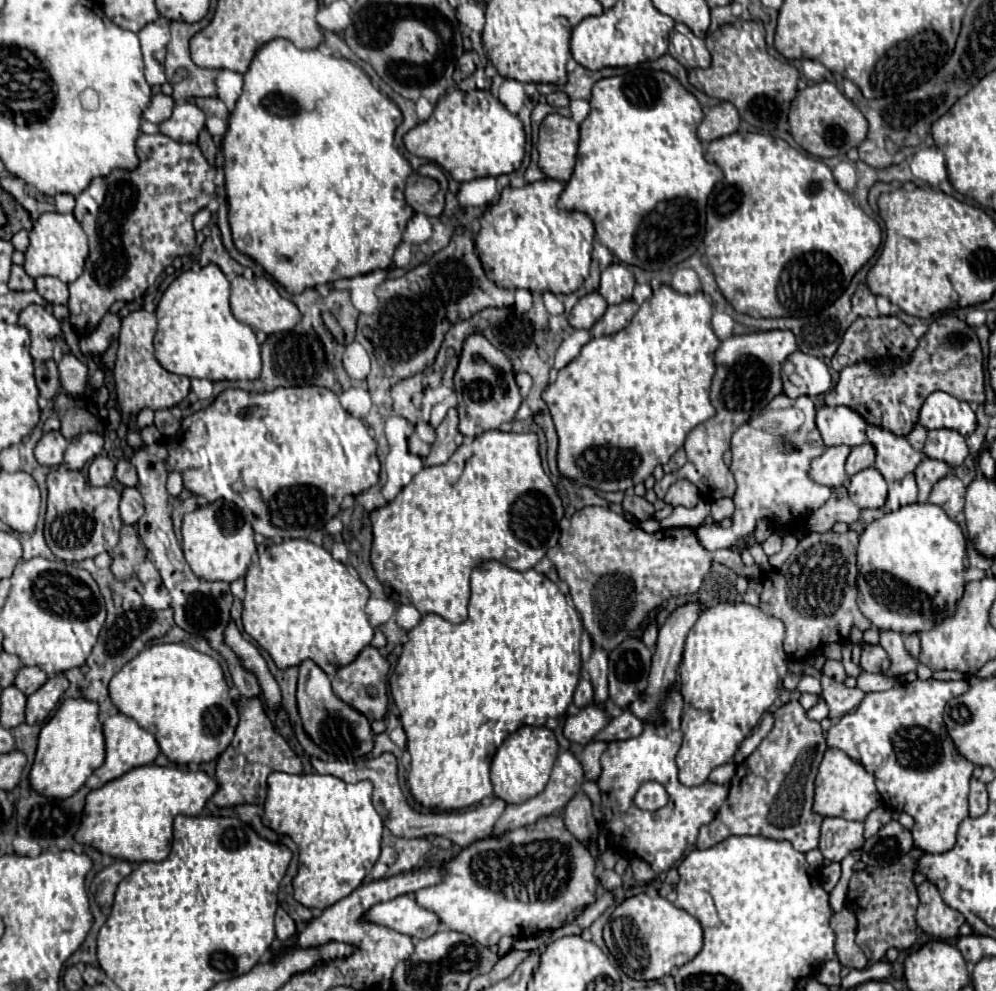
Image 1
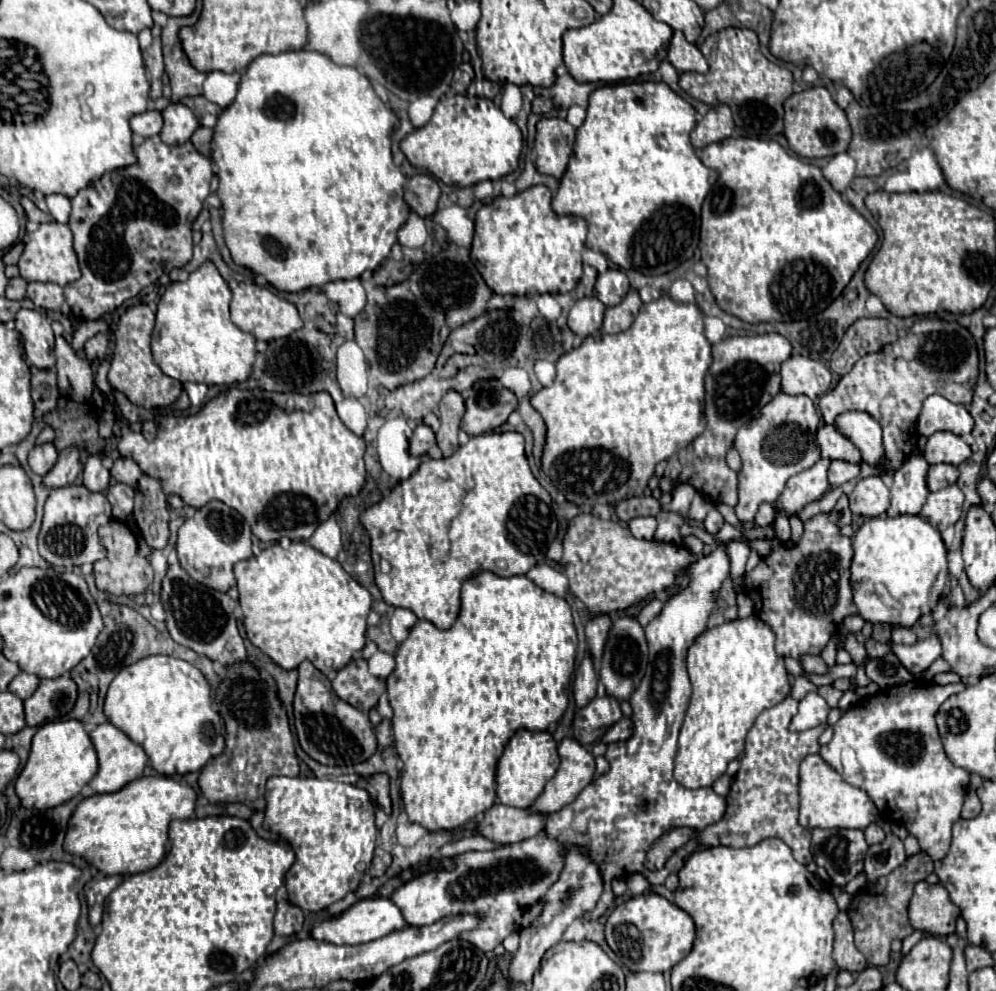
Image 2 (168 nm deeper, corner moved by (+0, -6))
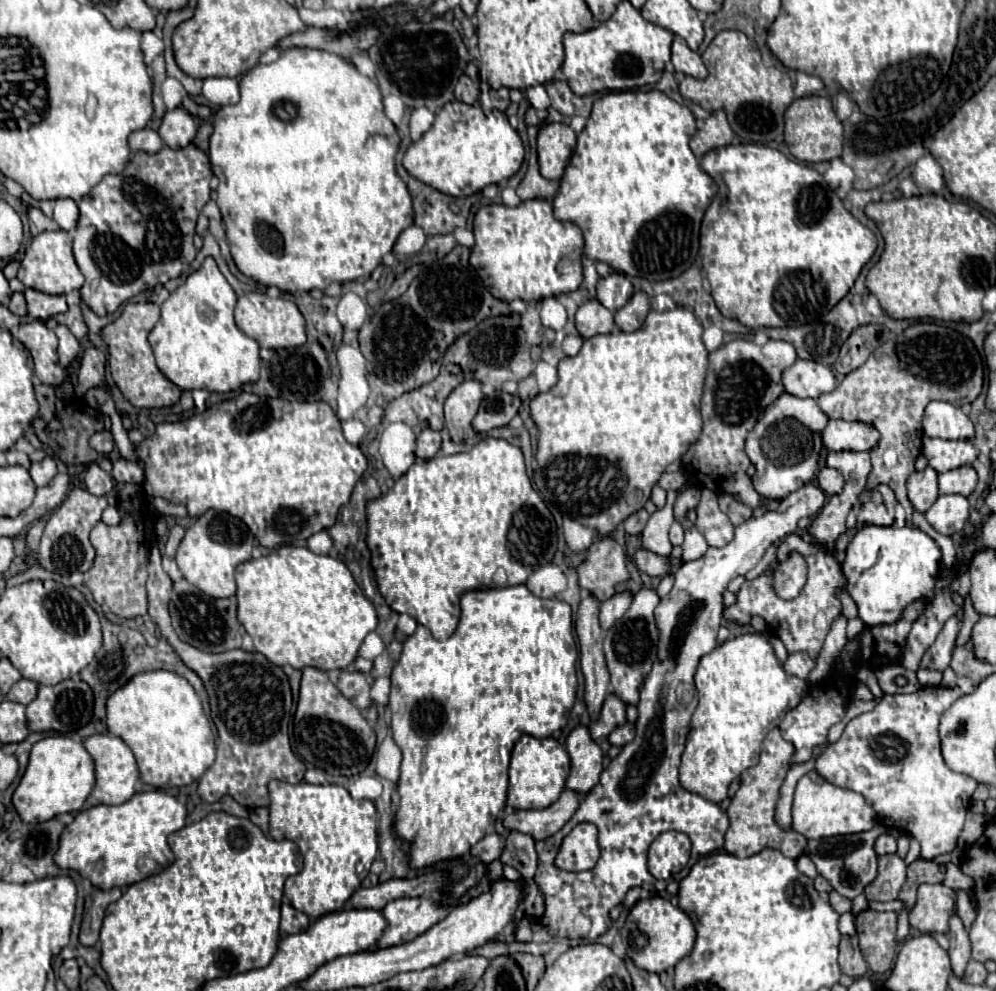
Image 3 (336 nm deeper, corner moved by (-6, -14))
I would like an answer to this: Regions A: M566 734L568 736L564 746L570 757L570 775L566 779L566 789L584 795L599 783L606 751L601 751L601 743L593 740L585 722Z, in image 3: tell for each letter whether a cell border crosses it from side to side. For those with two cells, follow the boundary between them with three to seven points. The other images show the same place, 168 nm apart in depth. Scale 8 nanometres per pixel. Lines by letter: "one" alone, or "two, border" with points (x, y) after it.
A: one

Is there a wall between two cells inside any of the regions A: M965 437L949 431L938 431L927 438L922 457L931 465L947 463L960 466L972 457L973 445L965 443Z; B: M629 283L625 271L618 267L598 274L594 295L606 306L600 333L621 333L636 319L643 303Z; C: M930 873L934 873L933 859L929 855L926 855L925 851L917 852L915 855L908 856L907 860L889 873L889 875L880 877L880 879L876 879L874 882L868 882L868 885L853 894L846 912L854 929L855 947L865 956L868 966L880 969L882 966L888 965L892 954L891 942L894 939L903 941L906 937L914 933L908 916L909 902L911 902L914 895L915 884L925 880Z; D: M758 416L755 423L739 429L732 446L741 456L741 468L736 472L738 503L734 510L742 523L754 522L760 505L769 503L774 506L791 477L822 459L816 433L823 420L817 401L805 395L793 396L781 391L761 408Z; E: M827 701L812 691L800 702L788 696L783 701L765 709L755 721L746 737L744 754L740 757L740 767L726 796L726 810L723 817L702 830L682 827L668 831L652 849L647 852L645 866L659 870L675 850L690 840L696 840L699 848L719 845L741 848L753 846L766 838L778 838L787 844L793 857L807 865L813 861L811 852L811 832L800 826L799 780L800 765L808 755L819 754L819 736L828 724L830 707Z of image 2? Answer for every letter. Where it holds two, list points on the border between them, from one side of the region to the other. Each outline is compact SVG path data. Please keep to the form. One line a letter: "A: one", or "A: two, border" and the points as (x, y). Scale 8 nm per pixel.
A: one
B: two, border (632, 288), (619, 302), (606, 307)
C: one
D: one
E: two, border (798, 702), (796, 712), (789, 724), (792, 730), (804, 730), (818, 725), (824, 727)

